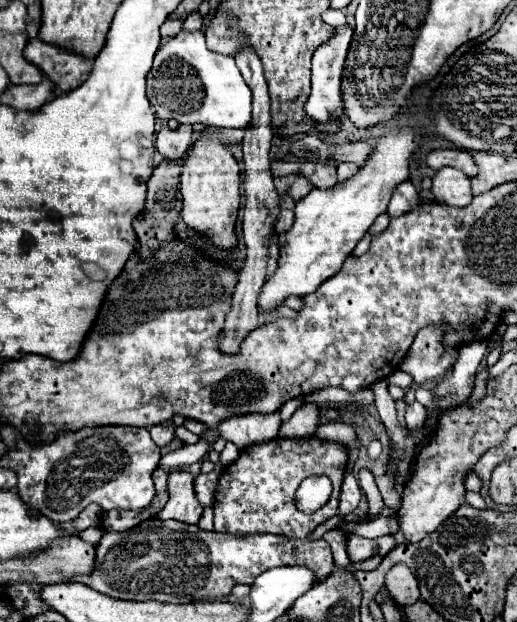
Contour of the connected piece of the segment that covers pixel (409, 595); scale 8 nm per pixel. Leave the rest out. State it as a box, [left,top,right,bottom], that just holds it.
[386,564,420,606]

